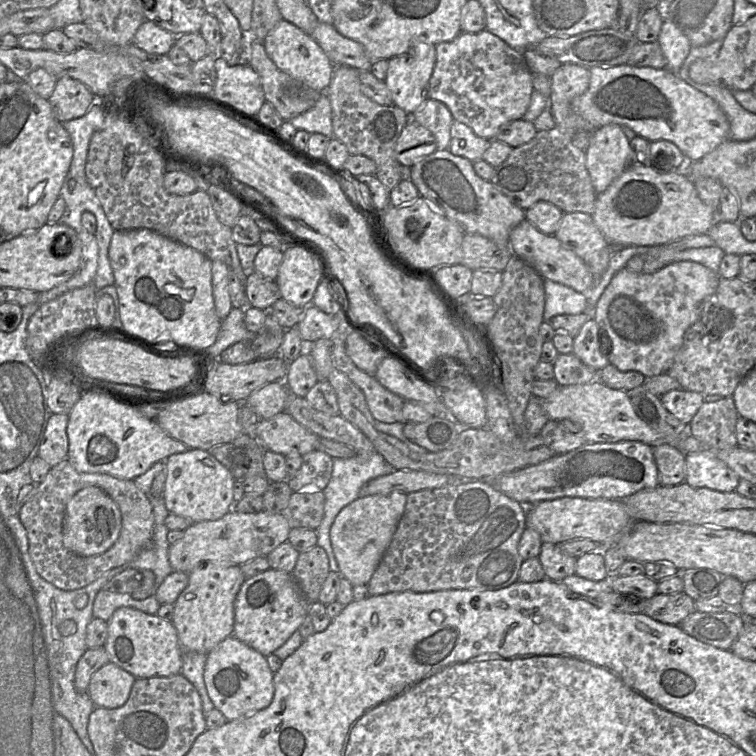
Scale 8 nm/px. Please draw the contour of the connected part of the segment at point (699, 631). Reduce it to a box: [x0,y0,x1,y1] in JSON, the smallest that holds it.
[679,611,745,650]

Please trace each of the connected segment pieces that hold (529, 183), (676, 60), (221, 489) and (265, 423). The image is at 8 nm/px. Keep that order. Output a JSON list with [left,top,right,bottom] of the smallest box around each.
[[491,128,597,215],[657,18,692,73],[163,449,235,523],[254,411,319,456]]

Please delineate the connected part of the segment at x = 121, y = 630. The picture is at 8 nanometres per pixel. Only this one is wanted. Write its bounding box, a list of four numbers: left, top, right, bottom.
[105,607,183,678]

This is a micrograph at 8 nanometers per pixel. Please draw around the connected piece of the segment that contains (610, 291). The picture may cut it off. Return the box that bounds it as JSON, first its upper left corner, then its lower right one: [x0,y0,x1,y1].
[591,261,720,378]

